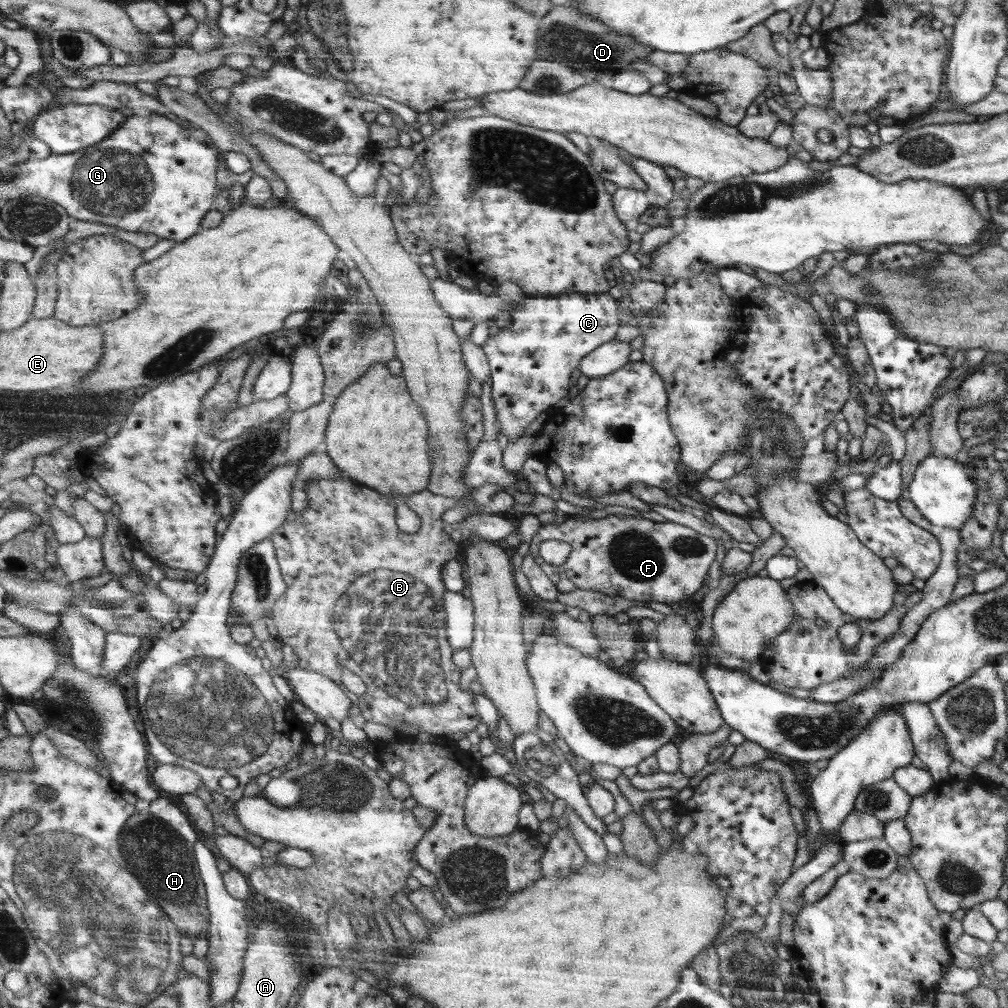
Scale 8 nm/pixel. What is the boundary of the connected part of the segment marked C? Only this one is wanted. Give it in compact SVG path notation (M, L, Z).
M609 293L538 295L516 303L510 324L481 346L492 379L495 423L504 433L502 443L524 435L524 427L538 424L544 412L552 411L554 404L567 396L572 372L602 344L615 340L621 326L618 300Z

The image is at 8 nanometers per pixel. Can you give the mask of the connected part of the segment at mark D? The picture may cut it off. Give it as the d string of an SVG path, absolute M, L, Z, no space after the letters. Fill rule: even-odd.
M556 5L539 20L538 60L559 62L583 74L599 77L606 73L616 74L622 70L631 70L632 62L646 58L654 49L650 45L636 41L632 34L620 35L596 17L584 15L573 8Z

